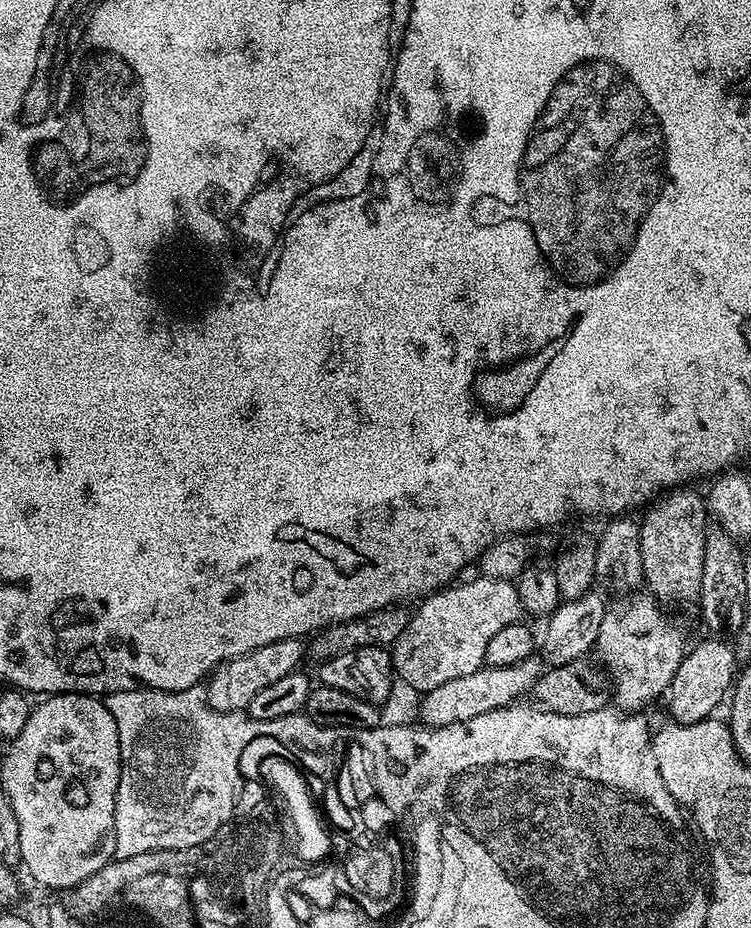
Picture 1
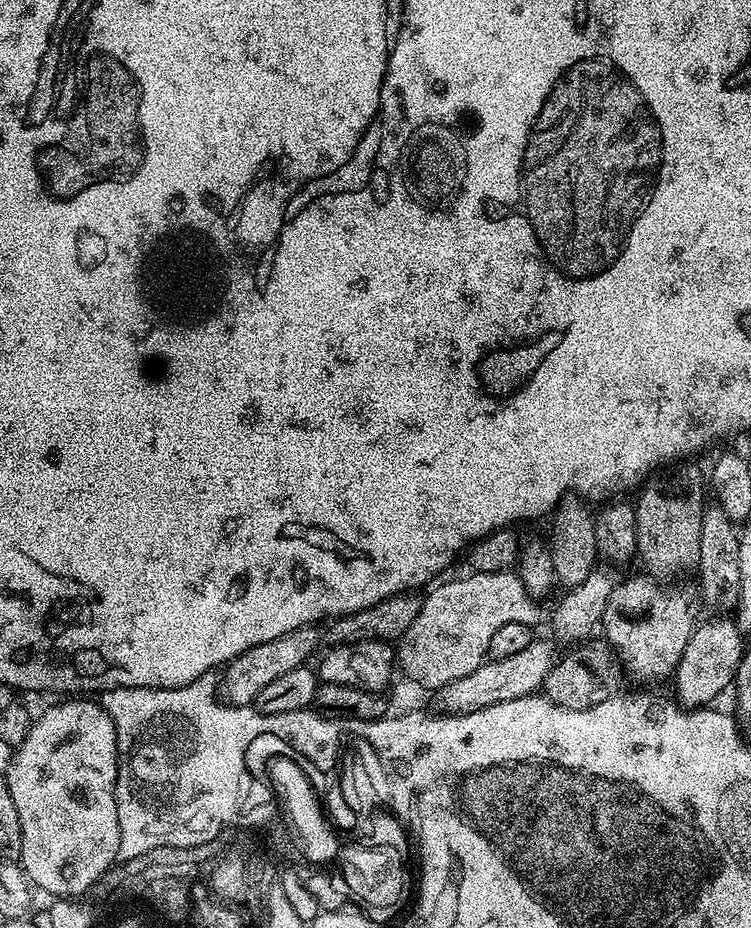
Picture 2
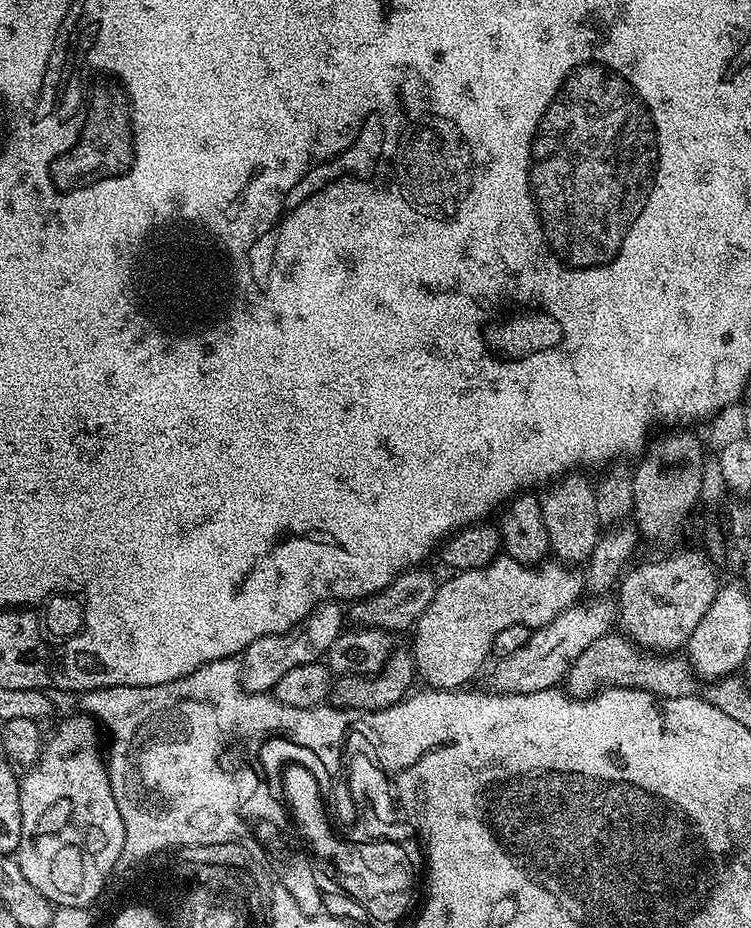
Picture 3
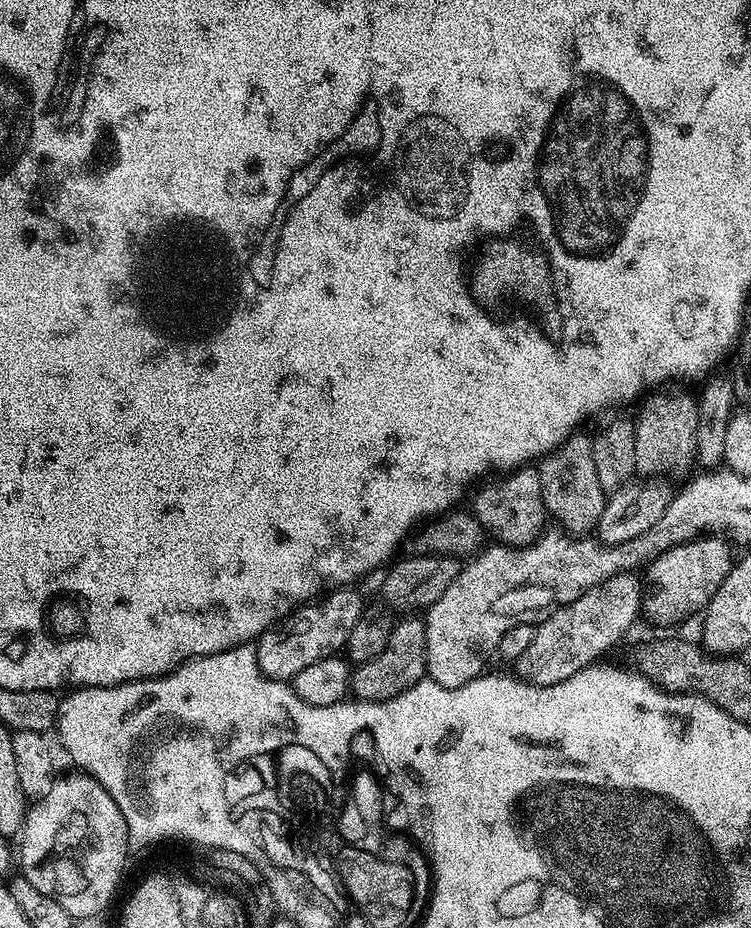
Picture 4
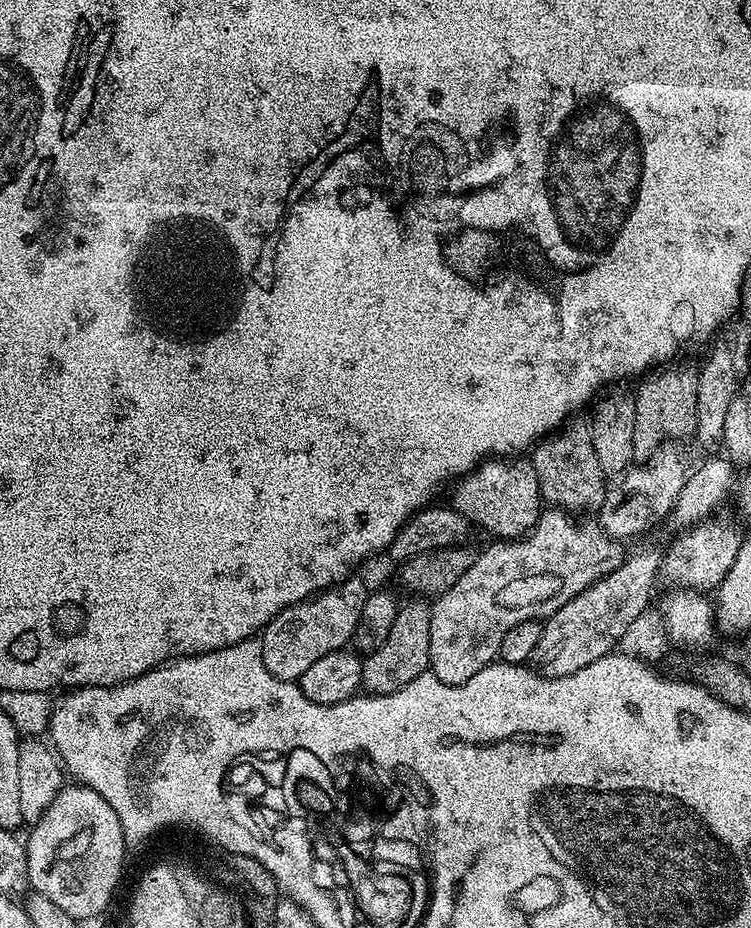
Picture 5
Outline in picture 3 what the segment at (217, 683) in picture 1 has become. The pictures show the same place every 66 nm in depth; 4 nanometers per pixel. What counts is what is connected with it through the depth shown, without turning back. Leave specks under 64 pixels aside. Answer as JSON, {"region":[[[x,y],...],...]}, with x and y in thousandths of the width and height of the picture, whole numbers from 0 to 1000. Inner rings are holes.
{"region":[[[451,650],[425,651],[402,670],[397,670],[386,679],[360,683],[354,688],[344,688],[322,705],[320,717],[320,735],[330,746],[361,747],[362,741],[391,718],[407,718],[430,712],[435,708],[439,696],[461,677],[461,659]]]}

